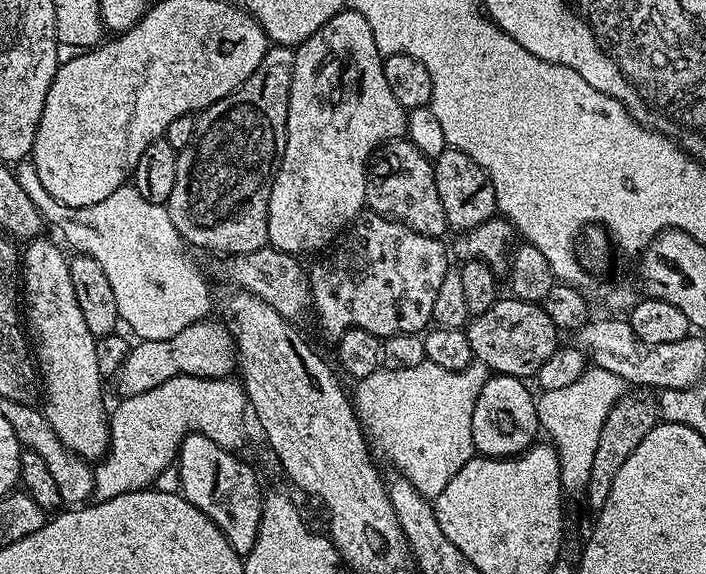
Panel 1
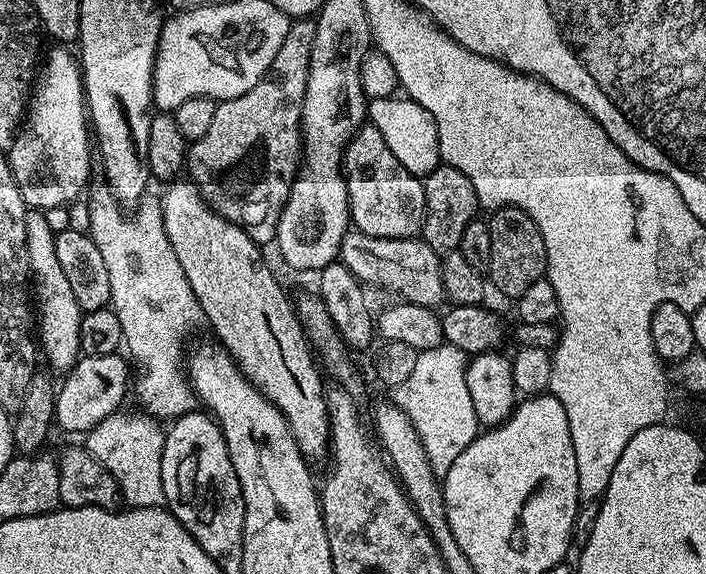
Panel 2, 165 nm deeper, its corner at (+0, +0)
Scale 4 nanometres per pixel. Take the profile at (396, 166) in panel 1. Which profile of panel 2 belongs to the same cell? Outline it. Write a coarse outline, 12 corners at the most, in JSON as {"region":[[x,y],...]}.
{"region":[[371,122],[342,161],[357,232],[424,231],[424,181]]}

